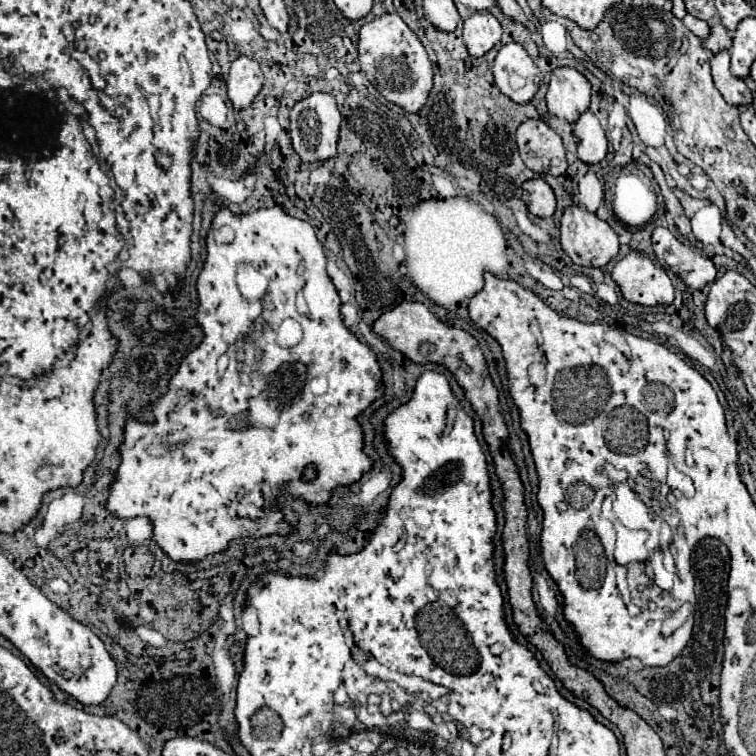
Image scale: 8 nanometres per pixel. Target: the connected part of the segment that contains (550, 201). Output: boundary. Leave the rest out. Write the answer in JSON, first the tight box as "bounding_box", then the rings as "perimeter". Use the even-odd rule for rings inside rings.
{"bounding_box":[523,179,555,217],"perimeter":[[[531,179],[523,183],[523,201],[537,217],[551,217],[555,213],[553,189],[543,179]]]}

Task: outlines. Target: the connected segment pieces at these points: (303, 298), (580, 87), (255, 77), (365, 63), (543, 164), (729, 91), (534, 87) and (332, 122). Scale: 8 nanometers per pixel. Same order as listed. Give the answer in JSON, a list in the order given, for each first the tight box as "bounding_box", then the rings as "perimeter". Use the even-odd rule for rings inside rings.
[{"bounding_box":[107,205,383,563],"perimeter":[[[275,205],[275,207],[271,207],[271,209],[257,209],[257,211],[249,213],[249,215],[233,215],[229,209],[217,211],[217,215],[215,215],[215,219],[213,219],[213,225],[211,225],[211,229],[209,229],[209,233],[207,233],[207,259],[205,259],[205,265],[203,265],[203,269],[201,269],[201,273],[199,273],[199,279],[197,279],[197,291],[199,291],[197,321],[199,321],[199,325],[201,325],[203,331],[205,331],[205,339],[201,341],[201,345],[199,345],[195,351],[191,351],[191,353],[181,361],[179,371],[173,375],[173,379],[171,379],[171,383],[169,383],[169,391],[155,403],[155,407],[153,407],[155,423],[139,423],[139,421],[135,421],[133,417],[127,419],[125,441],[123,441],[123,445],[119,447],[119,449],[121,449],[123,461],[121,461],[121,465],[119,465],[117,479],[111,483],[111,495],[109,495],[109,499],[107,499],[107,509],[109,509],[113,515],[121,517],[121,519],[129,519],[129,517],[149,517],[151,523],[153,523],[153,527],[155,527],[153,539],[157,541],[157,545],[159,545],[171,559],[175,559],[175,561],[191,561],[191,563],[201,561],[201,559],[207,557],[209,553],[217,553],[217,551],[227,549],[229,541],[233,541],[233,539],[249,537],[249,535],[241,535],[241,533],[239,533],[239,523],[237,523],[233,517],[229,517],[229,513],[227,513],[229,505],[237,499],[237,495],[239,495],[241,489],[245,489],[245,497],[241,499],[241,505],[239,505],[239,517],[259,519],[259,517],[263,517],[263,495],[261,495],[261,483],[263,483],[263,481],[271,481],[271,483],[275,483],[275,485],[277,485],[277,483],[289,483],[289,489],[291,489],[293,495],[297,495],[297,497],[301,497],[301,499],[305,499],[305,501],[309,501],[309,503],[321,505],[321,503],[325,503],[325,501],[331,497],[331,493],[333,493],[333,489],[335,489],[337,485],[349,485],[349,483],[361,479],[361,475],[363,475],[365,471],[369,471],[373,463],[371,463],[371,459],[363,453],[363,431],[361,431],[359,423],[355,421],[355,417],[357,417],[363,409],[367,409],[367,407],[371,405],[371,401],[375,401],[377,397],[383,395],[383,389],[381,389],[381,369],[379,369],[379,363],[377,363],[375,353],[373,353],[365,343],[361,343],[361,341],[343,325],[343,319],[341,319],[341,313],[339,313],[341,301],[339,301],[339,295],[337,295],[337,291],[335,291],[335,287],[333,287],[329,275],[325,273],[325,253],[323,253],[321,243],[319,243],[317,237],[315,237],[313,227],[311,227],[307,221],[301,221],[301,219],[295,219],[295,217],[285,215],[283,209],[281,209],[279,205]],[[235,253],[245,253],[247,261],[253,261],[253,263],[259,261],[259,257],[261,257],[261,265],[255,265],[255,267],[261,267],[261,271],[269,277],[269,295],[271,295],[271,301],[273,301],[273,309],[263,309],[261,303],[255,305],[255,303],[247,303],[247,301],[243,299],[243,313],[247,313],[247,321],[251,321],[251,325],[247,325],[247,345],[251,345],[251,349],[265,349],[265,347],[267,347],[267,353],[263,353],[263,357],[255,357],[255,353],[251,353],[251,357],[247,357],[247,361],[251,361],[251,363],[243,363],[243,365],[241,365],[241,361],[239,361],[237,373],[235,373]],[[285,317],[293,317],[293,319],[299,321],[299,325],[303,327],[303,341],[301,341],[299,345],[295,345],[293,349],[287,349],[287,353],[275,353],[275,345],[277,345],[277,343],[275,343],[275,331],[277,331],[277,327],[281,325],[281,321],[283,321]],[[223,355],[227,355],[229,363],[227,363],[227,367],[225,367],[223,371],[219,371],[219,359],[221,359]],[[319,381],[325,383],[325,385],[323,385],[323,393],[311,393],[311,389],[307,389],[307,393],[303,393],[303,397],[299,397],[299,383],[301,383],[301,385],[317,385]],[[259,393],[265,393],[267,397],[275,399],[275,401],[281,405],[279,423],[277,423],[275,427],[247,427],[245,421],[237,421],[237,419],[235,419],[237,413],[247,411],[247,397],[257,397]],[[149,445],[171,447],[171,451],[167,451],[167,453],[155,457],[155,455],[149,455],[149,453],[147,453],[147,447],[149,447]],[[307,463],[315,463],[315,465],[317,465],[317,479],[313,479],[313,481],[309,481],[309,483],[305,483],[305,481],[301,479],[301,473],[303,473],[303,469],[305,469]]]},{"bounding_box":[547,67,591,123],"perimeter":[[[559,67],[553,71],[547,91],[549,113],[575,123],[591,103],[591,85],[589,81],[571,67]]]},{"bounding_box":[227,57,263,111],"perimeter":[[[237,57],[231,65],[227,89],[235,111],[241,111],[253,103],[263,87],[263,73],[257,61],[249,57]]]},{"bounding_box":[359,13,433,113],"perimeter":[[[397,13],[381,15],[359,29],[359,61],[371,85],[389,101],[403,107],[407,113],[417,113],[433,87],[433,69],[423,49],[423,43],[415,37],[415,33],[405,25],[405,21]]]},{"bounding_box":[515,119,567,175],"perimeter":[[[527,119],[515,133],[523,163],[539,175],[563,175],[567,171],[565,147],[561,137],[543,121]]]},{"bounding_box":[711,51,753,107],"perimeter":[[[721,51],[713,57],[711,69],[713,69],[713,81],[715,81],[717,89],[721,91],[723,99],[727,103],[737,105],[737,107],[741,107],[741,105],[749,107],[751,105],[753,93],[747,89],[743,79],[737,79],[737,77],[731,75],[731,71],[729,71],[729,53],[727,51]]]},{"bounding_box":[493,43,541,103],"perimeter":[[[507,43],[499,49],[493,63],[497,89],[515,103],[529,103],[541,85],[541,71],[519,43]]]},{"bounding_box":[289,93,341,163],"perimeter":[[[311,93],[309,97],[295,103],[295,107],[291,109],[289,135],[293,139],[293,151],[305,163],[317,163],[317,161],[327,161],[327,159],[335,157],[337,139],[339,139],[339,125],[341,125],[341,113],[337,109],[333,95]]]}]

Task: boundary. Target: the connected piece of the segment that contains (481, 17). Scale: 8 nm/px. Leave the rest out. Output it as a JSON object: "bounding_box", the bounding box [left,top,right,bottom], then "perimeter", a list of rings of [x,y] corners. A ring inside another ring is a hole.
{"bounding_box":[463,11,501,57],"perimeter":[[[489,11],[475,13],[465,21],[463,41],[471,57],[483,57],[501,41],[501,25]]]}

